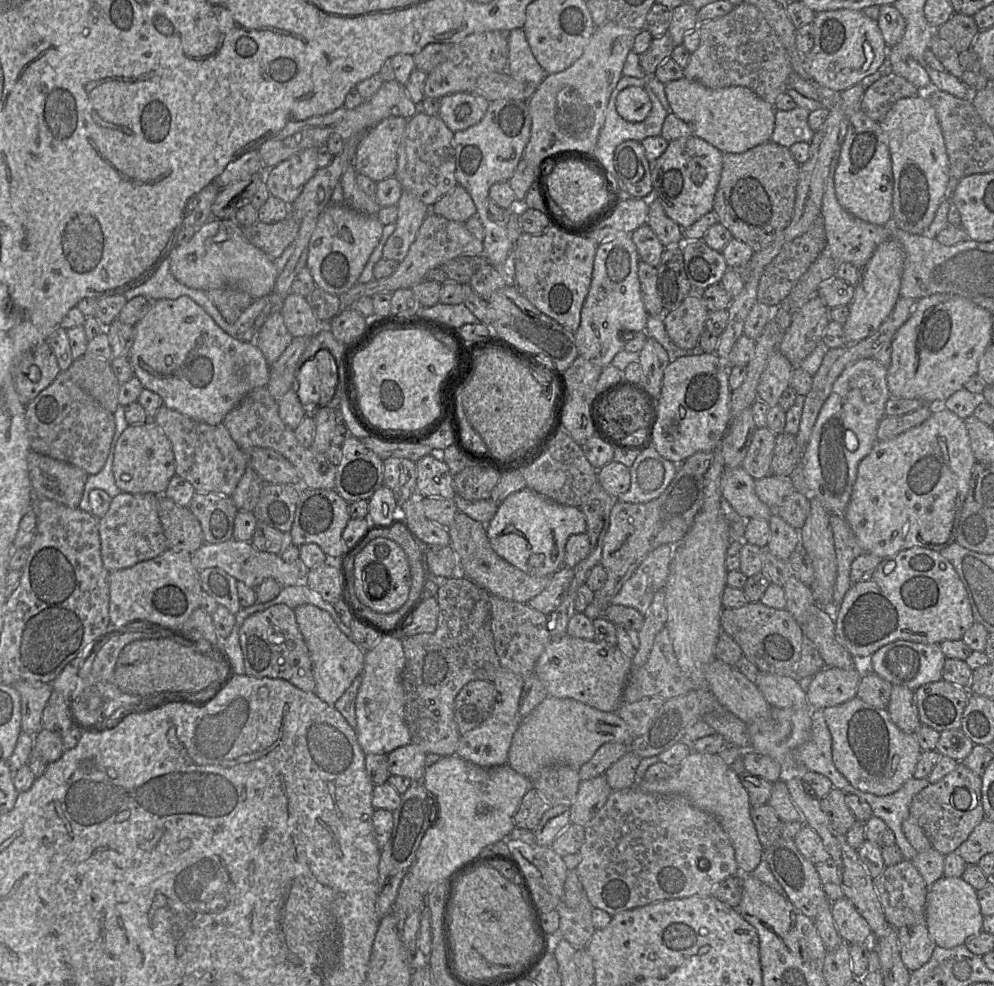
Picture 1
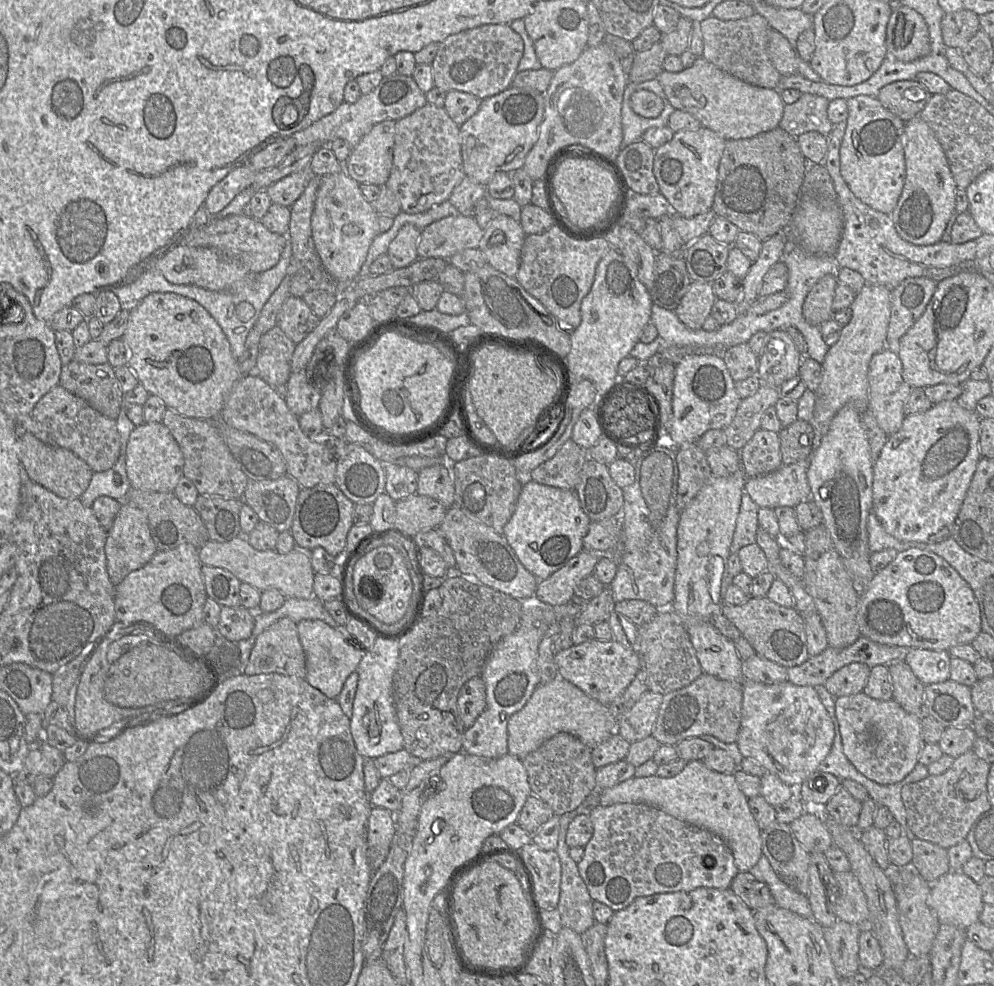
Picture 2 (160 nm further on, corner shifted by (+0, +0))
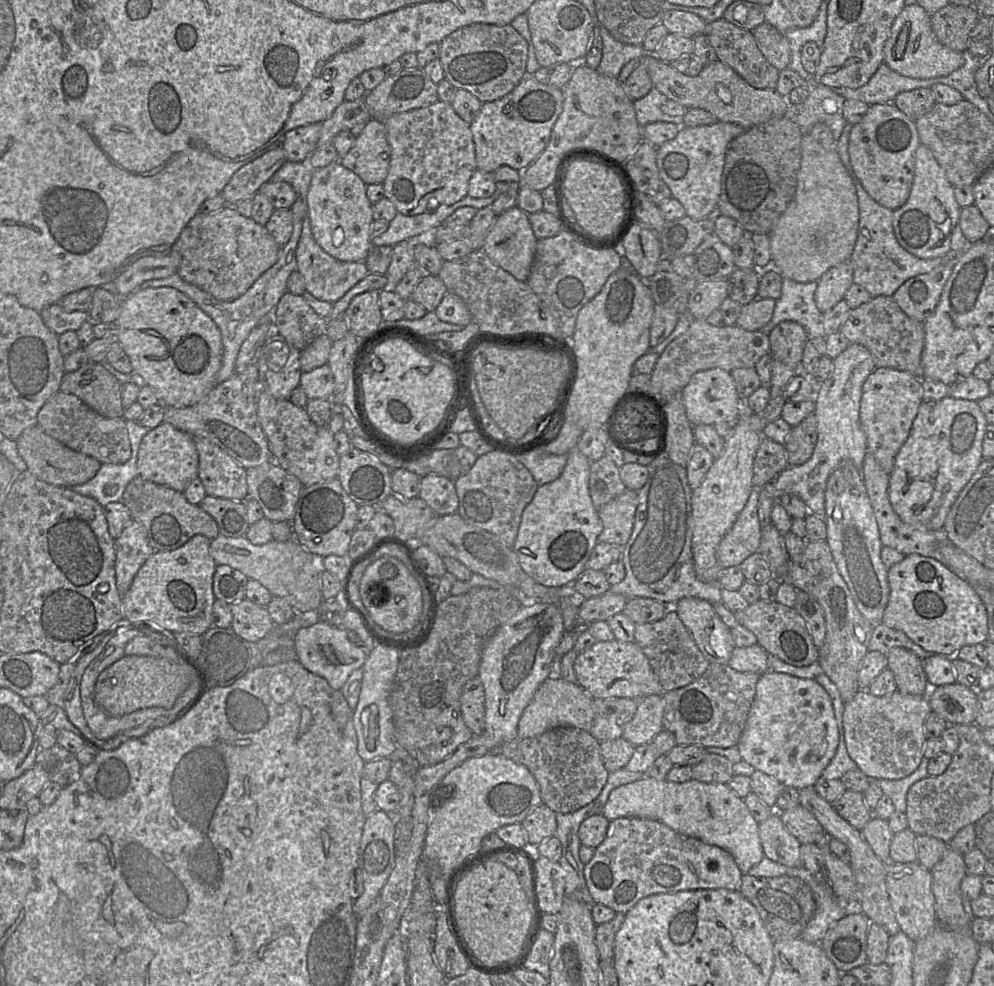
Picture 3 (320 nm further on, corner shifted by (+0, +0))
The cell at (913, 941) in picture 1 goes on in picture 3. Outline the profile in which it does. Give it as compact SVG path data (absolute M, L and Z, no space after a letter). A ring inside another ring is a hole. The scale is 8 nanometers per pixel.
M889 861L886 863L886 885L900 930L913 941L925 937L937 925L931 870L924 868L917 861L908 863Z

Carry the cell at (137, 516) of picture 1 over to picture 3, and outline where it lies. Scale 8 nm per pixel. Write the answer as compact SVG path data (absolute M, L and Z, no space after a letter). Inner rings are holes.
M132 520L115 539L116 587L121 596L130 588L133 579L145 561L154 553L145 528Z

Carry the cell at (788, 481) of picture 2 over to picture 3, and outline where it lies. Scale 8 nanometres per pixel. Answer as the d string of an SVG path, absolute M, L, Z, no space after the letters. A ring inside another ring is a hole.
M850 343L833 359L832 373L816 387L814 394L817 441L811 457L803 464L788 466L772 481L758 489L766 490L776 501L783 494L795 494L803 500L809 512L823 517L825 490L830 474L845 460L862 471L867 453L866 436L860 421L862 386L875 368L870 351L860 344Z

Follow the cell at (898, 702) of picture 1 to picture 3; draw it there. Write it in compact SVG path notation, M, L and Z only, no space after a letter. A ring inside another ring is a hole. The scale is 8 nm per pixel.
M892 648L887 654L887 667L892 671L897 690L909 695L927 695L930 686L923 668L923 660L912 651Z

